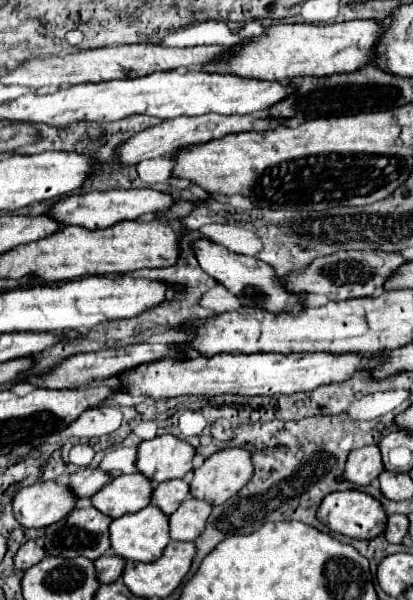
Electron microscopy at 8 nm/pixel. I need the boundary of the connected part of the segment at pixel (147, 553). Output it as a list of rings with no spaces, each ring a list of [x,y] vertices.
[[[149,505],[145,509],[135,511],[135,513],[127,513],[119,519],[113,519],[109,533],[111,533],[111,549],[117,555],[131,559],[131,561],[145,561],[145,563],[159,559],[163,555],[167,543],[171,541],[169,517],[161,509],[155,509],[155,505]]]

